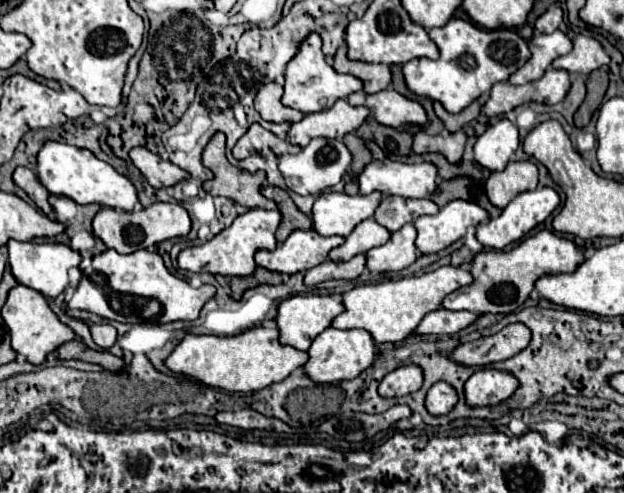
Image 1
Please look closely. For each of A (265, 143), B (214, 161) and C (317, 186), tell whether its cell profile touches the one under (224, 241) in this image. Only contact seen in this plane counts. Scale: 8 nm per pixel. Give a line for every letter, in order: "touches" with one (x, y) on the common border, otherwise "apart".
A: apart
B: touches (262, 208)
C: apart

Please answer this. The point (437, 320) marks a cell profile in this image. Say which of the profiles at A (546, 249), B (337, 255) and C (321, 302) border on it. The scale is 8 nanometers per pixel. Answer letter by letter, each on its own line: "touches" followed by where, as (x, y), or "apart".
A: touches (461, 310)
B: apart
C: apart

